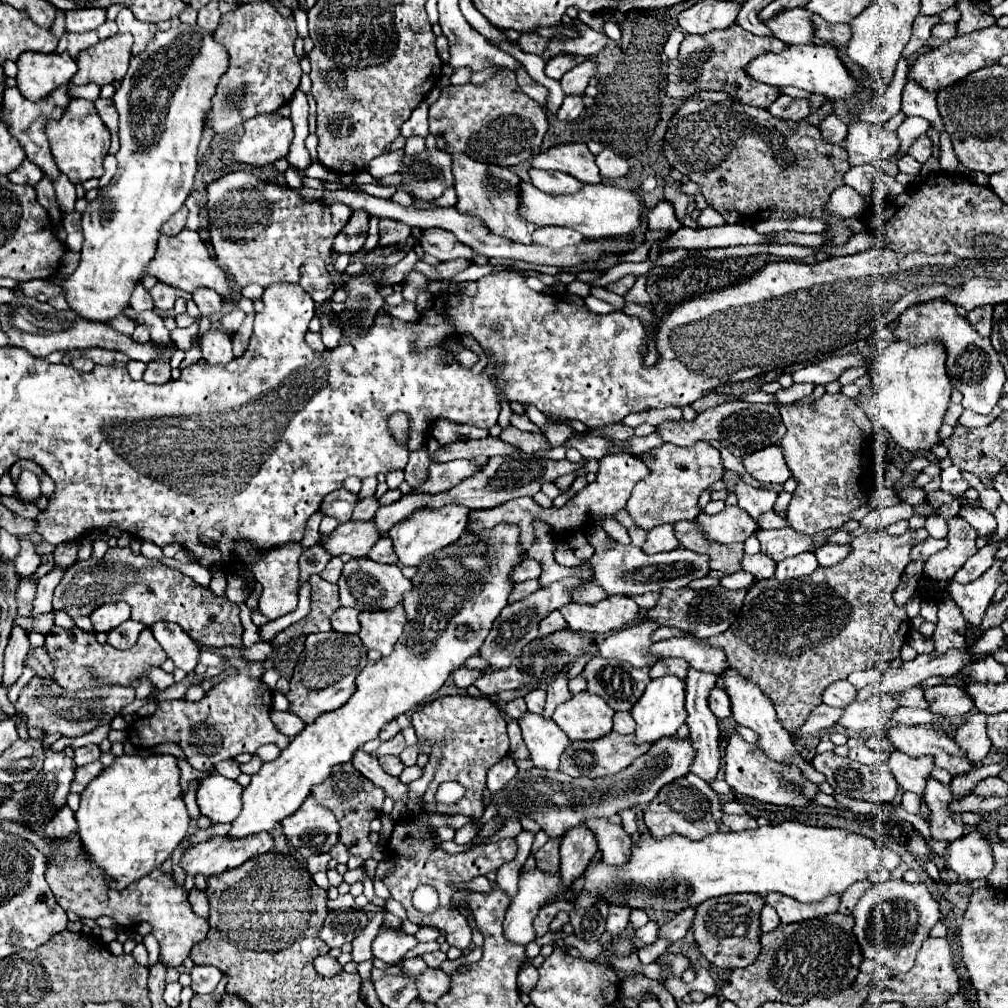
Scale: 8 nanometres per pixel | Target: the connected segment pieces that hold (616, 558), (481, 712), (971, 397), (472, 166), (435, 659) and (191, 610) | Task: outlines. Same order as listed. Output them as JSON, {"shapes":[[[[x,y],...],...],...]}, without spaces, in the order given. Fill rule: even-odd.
{"shapes":[[[[603,529],[587,531],[587,541],[595,547],[593,557],[589,559],[593,565],[593,581],[609,595],[643,595],[649,591],[661,589],[681,589],[687,587],[693,579],[705,577],[709,571],[709,563],[705,555],[697,555],[689,549],[675,549],[669,553],[655,553],[647,555],[639,547],[621,545],[609,541],[611,537]]],[[[447,695],[447,697],[439,697],[439,699],[419,707],[411,715],[411,723],[417,731],[417,737],[425,741],[425,745],[419,751],[429,753],[429,749],[435,741],[441,741],[441,739],[445,741],[443,761],[441,761],[441,765],[439,765],[439,769],[437,769],[437,773],[435,773],[435,777],[425,793],[427,809],[439,807],[435,803],[435,789],[443,781],[457,781],[467,789],[467,793],[459,803],[449,805],[445,809],[455,809],[455,813],[467,815],[473,821],[481,819],[483,811],[485,811],[483,791],[487,787],[487,771],[509,753],[507,723],[499,715],[499,709],[485,697],[477,699],[471,695]]],[[[931,301],[929,305],[917,305],[907,309],[899,317],[899,327],[895,331],[897,339],[909,343],[911,347],[939,341],[947,353],[947,373],[957,391],[963,393],[963,407],[981,415],[989,415],[993,405],[1001,399],[1003,385],[1007,381],[1005,369],[999,363],[999,355],[987,337],[973,331],[973,325],[957,313],[949,301]]],[[[463,153],[453,155],[453,175],[455,175],[455,191],[457,191],[457,205],[455,209],[463,215],[477,217],[485,223],[487,231],[499,237],[505,237],[515,243],[531,245],[533,231],[537,225],[521,219],[521,177],[517,177],[513,171],[497,165],[481,165],[479,161],[473,161],[465,157]]],[[[497,525],[497,529],[485,533],[463,533],[449,549],[433,553],[429,561],[419,565],[411,581],[413,589],[403,601],[407,611],[405,635],[397,641],[393,653],[367,665],[355,681],[355,695],[341,709],[323,713],[317,721],[305,725],[275,761],[265,763],[251,777],[251,783],[243,789],[243,809],[231,823],[229,837],[241,839],[257,831],[279,829],[281,821],[303,805],[311,789],[331,775],[333,765],[351,761],[353,751],[375,739],[383,725],[415,705],[423,705],[439,691],[453,669],[481,649],[493,621],[507,605],[509,589],[513,589],[509,573],[521,563],[523,553],[517,537],[513,525]]],[[[109,547],[107,553],[97,559],[97,557],[89,557],[85,561],[75,561],[65,575],[69,575],[69,583],[61,583],[57,585],[55,593],[53,593],[53,609],[55,611],[63,611],[69,617],[83,617],[83,615],[91,615],[93,609],[97,609],[103,603],[111,603],[111,601],[125,601],[131,607],[131,617],[135,621],[145,623],[145,627],[151,627],[151,623],[155,621],[171,621],[181,625],[181,629],[199,645],[205,647],[225,647],[225,645],[233,645],[233,647],[241,647],[241,635],[243,635],[243,625],[239,621],[239,605],[229,601],[225,595],[217,597],[213,595],[213,591],[209,587],[203,587],[199,583],[195,583],[191,577],[183,575],[179,569],[169,567],[165,563],[161,563],[159,559],[147,559],[143,555],[135,555],[129,547]]]]}

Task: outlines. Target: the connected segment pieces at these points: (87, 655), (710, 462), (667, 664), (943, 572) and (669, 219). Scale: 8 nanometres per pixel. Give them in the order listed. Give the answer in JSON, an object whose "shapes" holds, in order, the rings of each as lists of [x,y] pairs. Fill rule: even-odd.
{"shapes":[[[[51,627],[51,631],[45,637],[45,645],[57,657],[57,661],[61,661],[63,665],[73,667],[73,669],[55,669],[55,673],[53,673],[53,679],[61,687],[69,687],[71,691],[93,687],[93,677],[99,677],[99,683],[127,685],[133,679],[137,679],[147,667],[151,667],[151,665],[159,667],[167,659],[165,651],[155,641],[155,637],[149,629],[143,629],[143,633],[139,635],[139,641],[131,649],[125,649],[125,651],[119,651],[119,649],[107,645],[107,643],[101,645],[101,643],[97,643],[93,633],[81,631],[77,627],[71,627],[71,629]],[[85,667],[93,667],[93,671],[87,671]]],[[[699,441],[693,447],[677,447],[677,445],[665,443],[649,453],[643,453],[643,461],[645,465],[649,465],[651,473],[635,485],[627,501],[627,511],[633,517],[635,525],[647,531],[663,523],[695,519],[699,515],[699,509],[697,509],[699,495],[713,481],[719,481],[723,473],[719,451],[705,441]]],[[[659,659],[651,671],[649,671],[649,677],[655,679],[655,677],[663,677],[663,675],[677,675],[681,679],[685,679],[685,673],[689,669],[689,663],[681,661],[681,659]]],[[[961,517],[949,519],[949,545],[925,561],[925,575],[951,581],[963,563],[977,553],[977,531]]],[[[659,201],[647,215],[647,225],[651,231],[677,231],[681,223],[673,217],[673,207],[667,201]]]]}

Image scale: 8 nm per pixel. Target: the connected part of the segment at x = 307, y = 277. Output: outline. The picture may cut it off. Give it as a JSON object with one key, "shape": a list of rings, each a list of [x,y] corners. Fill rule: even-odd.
{"shape":[[[313,257],[301,265],[301,279],[299,285],[313,297],[315,303],[325,303],[331,299],[335,285],[331,281],[331,275],[325,267],[325,261],[319,257]]]}

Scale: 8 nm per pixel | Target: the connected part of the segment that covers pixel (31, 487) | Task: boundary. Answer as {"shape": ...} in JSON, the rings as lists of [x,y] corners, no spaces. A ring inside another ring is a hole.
{"shape":[[[21,471],[17,483],[15,483],[15,495],[17,501],[31,505],[37,503],[37,499],[41,497],[41,481],[33,471]]]}

